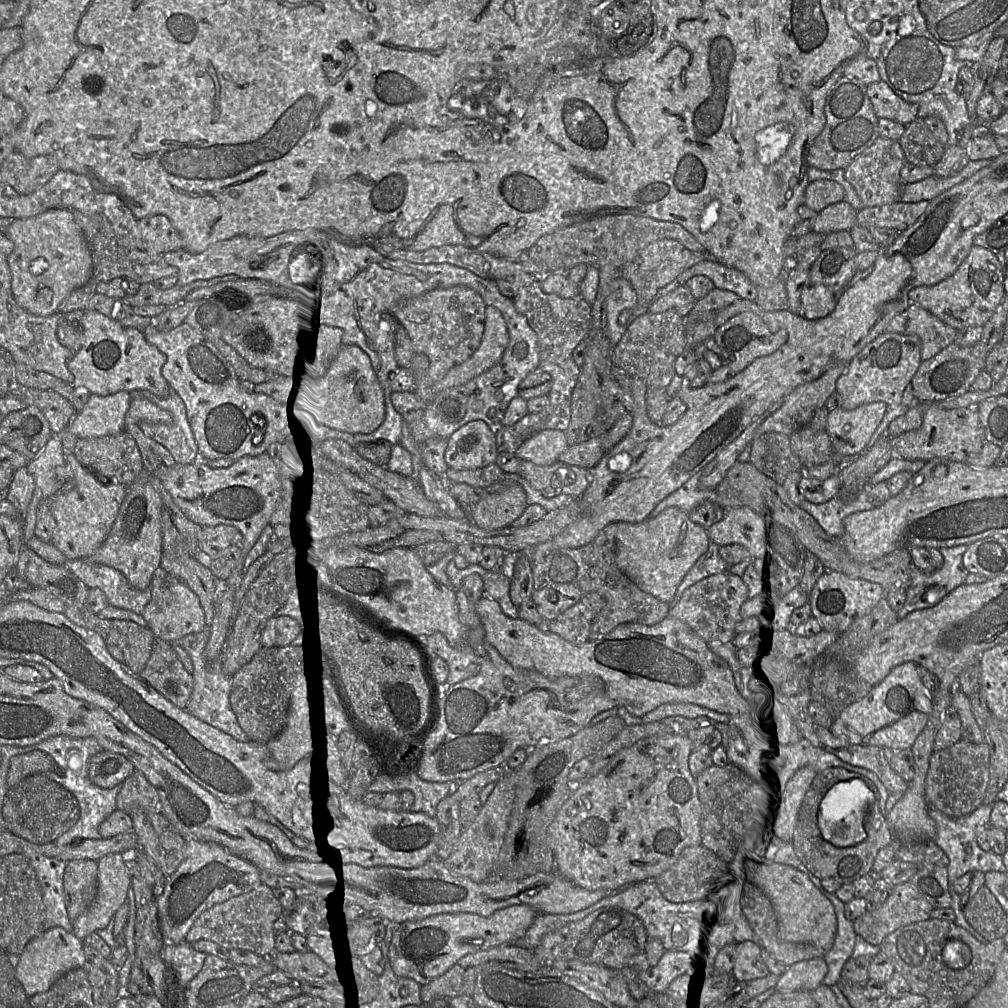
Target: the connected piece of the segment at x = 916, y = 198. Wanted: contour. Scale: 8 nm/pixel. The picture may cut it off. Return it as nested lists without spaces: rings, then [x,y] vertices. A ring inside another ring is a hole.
[[[992,160],[969,161],[958,174],[951,177],[941,178],[932,175],[921,181],[905,184],[901,188],[900,201],[904,203],[931,201],[953,186],[970,178],[980,169],[989,166]]]

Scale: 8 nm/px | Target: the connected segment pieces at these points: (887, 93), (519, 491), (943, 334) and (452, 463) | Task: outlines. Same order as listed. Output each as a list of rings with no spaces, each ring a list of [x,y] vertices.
[[[882,79],[868,84],[866,91],[878,118],[886,118],[905,126],[917,118],[918,105],[897,96]]]
[[[517,482],[500,491],[489,493],[468,507],[468,516],[479,528],[497,530],[518,519],[527,507],[526,493]]]
[[[910,303],[908,308],[893,317],[887,325],[885,332],[903,335],[917,335],[921,341],[921,360],[928,360],[938,354],[945,347],[954,342],[957,330],[931,314],[921,306]]]
[[[475,420],[463,425],[449,437],[444,459],[450,468],[473,470],[494,464],[498,454],[495,429],[491,429],[483,420]]]

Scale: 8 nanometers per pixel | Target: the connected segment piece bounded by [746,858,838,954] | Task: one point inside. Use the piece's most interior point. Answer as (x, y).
(804, 914)

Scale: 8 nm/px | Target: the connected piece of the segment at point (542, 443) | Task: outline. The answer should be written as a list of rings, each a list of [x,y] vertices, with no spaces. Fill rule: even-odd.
[[[544,430],[526,440],[515,452],[522,461],[539,466],[549,466],[558,462],[562,452],[568,447],[565,433],[559,430]]]

